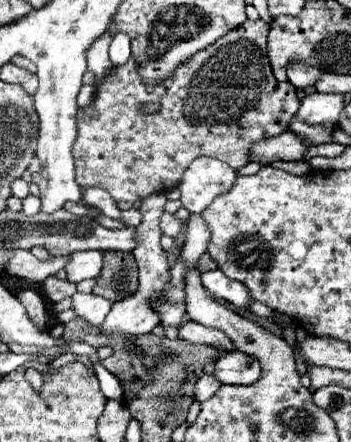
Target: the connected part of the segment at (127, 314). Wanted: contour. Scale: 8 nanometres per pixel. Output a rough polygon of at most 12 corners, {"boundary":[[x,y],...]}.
{"boundary":[[166,194],[142,200],[144,216],[134,250],[140,288],[120,300],[102,330],[130,336],[160,324],[160,302],[170,280],[160,248]]}

